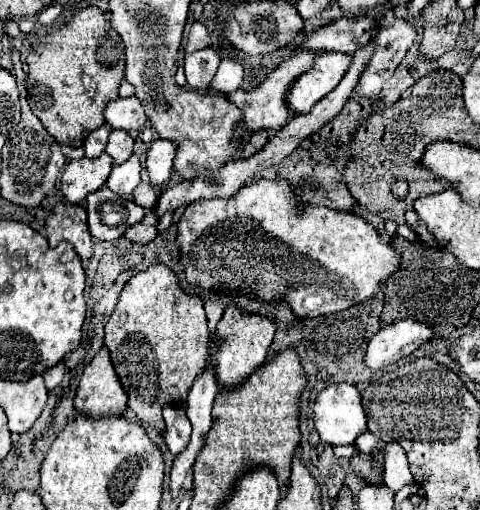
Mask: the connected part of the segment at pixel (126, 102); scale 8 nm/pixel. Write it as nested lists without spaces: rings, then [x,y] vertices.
[[[136,95],[110,101],[110,105],[104,111],[104,117],[112,129],[124,129],[124,131],[132,131],[132,129],[140,131],[148,121],[144,107]]]

